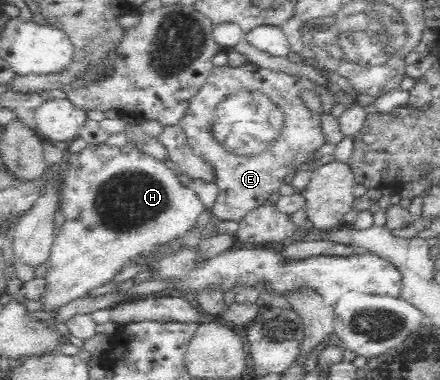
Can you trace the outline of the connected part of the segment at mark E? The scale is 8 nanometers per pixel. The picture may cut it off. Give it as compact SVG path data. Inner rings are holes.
M241 60L241 67L231 67L231 63L223 67L214 66L207 81L192 97L179 124L193 151L215 168L215 182L219 191L212 210L221 221L239 222L250 211L265 205L269 196L283 185L283 175L304 165L310 154L325 142L321 119L315 119L315 115L301 104L295 93L304 84L306 81L298 76L285 77L283 72L263 69L251 61ZM241 91L265 96L281 112L281 123L275 139L261 151L237 153L236 149L227 147L214 134L213 126L220 105Z

